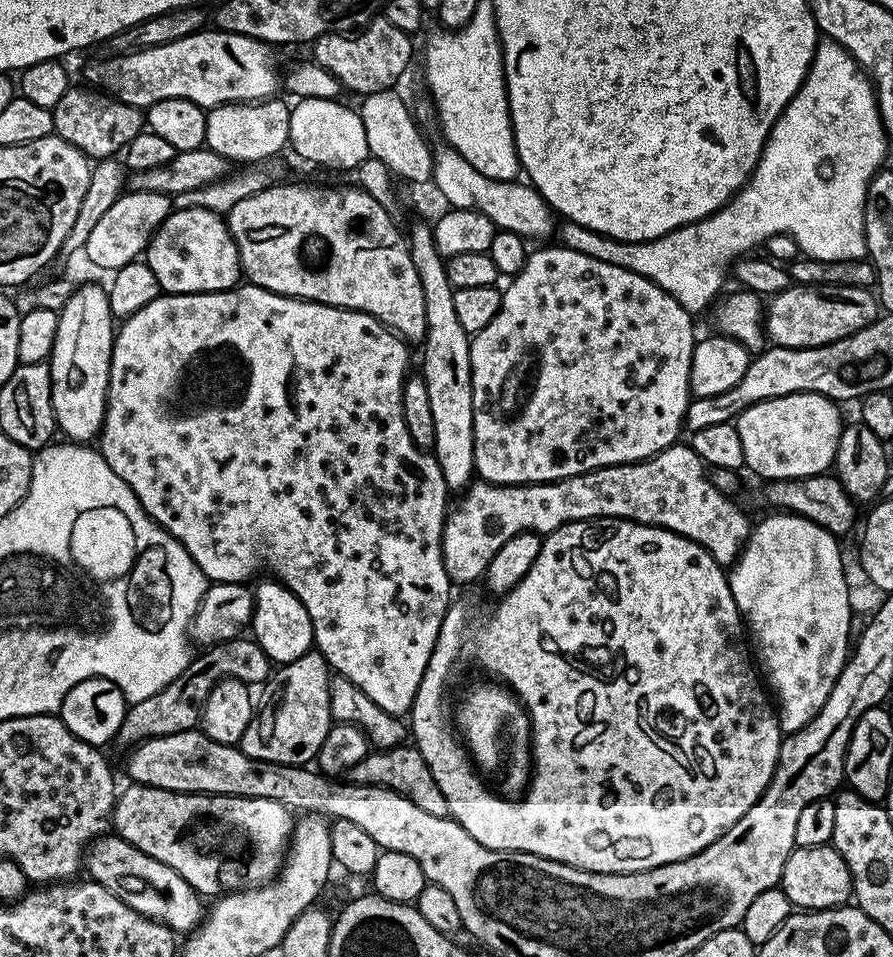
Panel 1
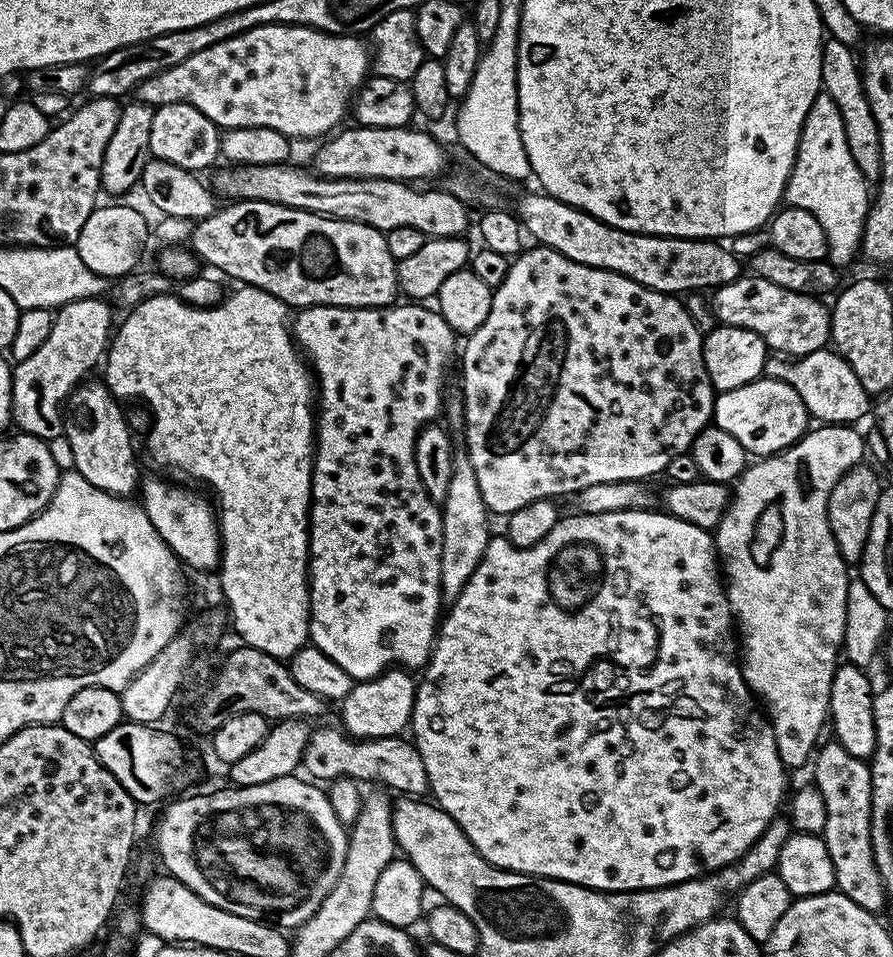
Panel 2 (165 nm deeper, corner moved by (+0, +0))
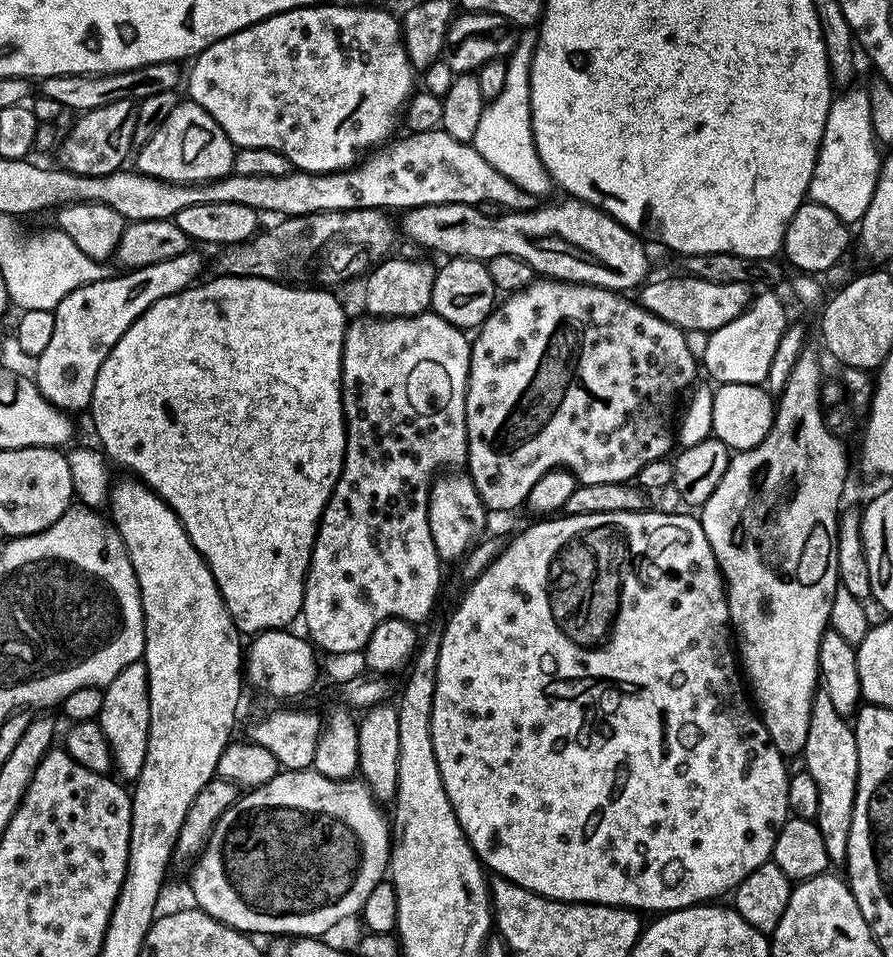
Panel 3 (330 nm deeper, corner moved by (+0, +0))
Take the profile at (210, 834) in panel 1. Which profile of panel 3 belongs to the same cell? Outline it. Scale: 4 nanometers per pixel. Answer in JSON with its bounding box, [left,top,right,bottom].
[191,770,390,938]

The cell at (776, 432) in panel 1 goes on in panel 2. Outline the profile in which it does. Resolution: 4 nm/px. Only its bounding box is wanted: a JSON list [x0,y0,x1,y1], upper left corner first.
[714,378,810,458]

